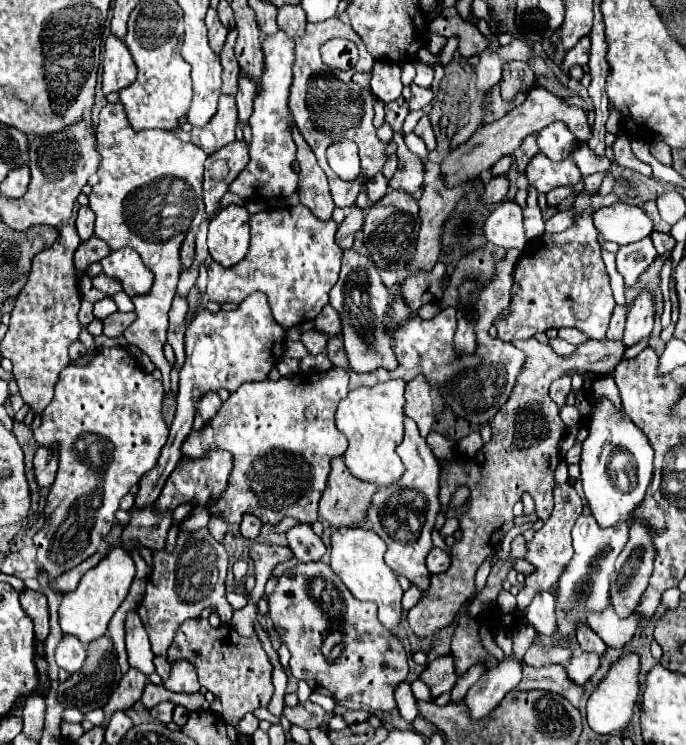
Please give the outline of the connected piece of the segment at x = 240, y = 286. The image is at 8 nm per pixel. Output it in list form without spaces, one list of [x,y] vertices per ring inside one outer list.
[[[303,204],[263,210],[251,216],[251,246],[247,256],[233,268],[223,268],[211,262],[207,298],[223,304],[239,304],[251,292],[265,292],[273,318],[291,328],[305,320],[317,318],[325,304],[329,304],[329,290],[335,286],[341,268],[343,250],[335,242],[337,224],[333,220],[319,222]]]

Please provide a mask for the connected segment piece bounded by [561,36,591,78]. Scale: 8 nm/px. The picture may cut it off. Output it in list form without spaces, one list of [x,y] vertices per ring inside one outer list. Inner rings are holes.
[[[585,36],[583,40],[579,40],[579,44],[575,44],[575,48],[571,48],[563,62],[561,62],[561,70],[563,74],[569,78],[569,70],[573,66],[585,66],[589,62],[589,48],[591,48],[591,42],[589,42],[589,36]]]

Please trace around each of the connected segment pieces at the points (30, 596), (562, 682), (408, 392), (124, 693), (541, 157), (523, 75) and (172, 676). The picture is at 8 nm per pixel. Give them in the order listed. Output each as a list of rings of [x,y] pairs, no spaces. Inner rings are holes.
[[[25,588],[19,592],[19,602],[21,608],[27,612],[27,616],[35,622],[35,638],[39,642],[45,642],[49,634],[49,610],[47,610],[45,594]]]
[[[549,664],[543,668],[531,668],[523,666],[523,680],[517,686],[519,690],[551,690],[561,696],[565,696],[573,706],[579,706],[583,688],[577,686],[565,672],[565,666],[561,664]]]
[[[415,376],[405,386],[405,414],[413,418],[419,426],[419,432],[427,436],[431,432],[431,426],[435,422],[433,414],[433,398],[431,398],[431,384],[425,376]]]
[[[129,668],[129,672],[121,678],[119,686],[115,688],[115,692],[111,694],[111,698],[103,706],[105,722],[101,724],[101,728],[107,728],[113,712],[117,712],[117,710],[129,710],[141,698],[145,684],[147,684],[147,676],[141,674],[135,668]]]
[[[543,152],[531,158],[525,168],[525,176],[539,194],[547,194],[555,186],[575,186],[583,178],[573,160],[553,162]]]
[[[507,62],[503,64],[503,78],[499,82],[499,92],[503,100],[513,100],[521,92],[529,92],[533,88],[535,74],[525,62]]]
[[[175,660],[171,664],[169,678],[163,682],[171,692],[197,692],[199,690],[199,680],[195,666],[187,660]]]

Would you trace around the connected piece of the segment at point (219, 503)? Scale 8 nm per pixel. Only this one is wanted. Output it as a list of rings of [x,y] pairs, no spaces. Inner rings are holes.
[[[331,368],[325,372],[299,372],[283,376],[279,380],[245,382],[239,390],[231,392],[229,400],[223,402],[217,416],[209,420],[201,430],[193,430],[183,442],[183,454],[191,458],[203,458],[211,450],[227,450],[233,456],[233,470],[227,480],[225,492],[219,498],[209,500],[209,512],[221,516],[229,524],[241,524],[245,514],[257,516],[263,524],[277,524],[291,516],[303,524],[317,522],[317,506],[327,476],[331,470],[331,458],[341,456],[347,450],[347,438],[335,426],[337,404],[349,394],[349,372]]]

